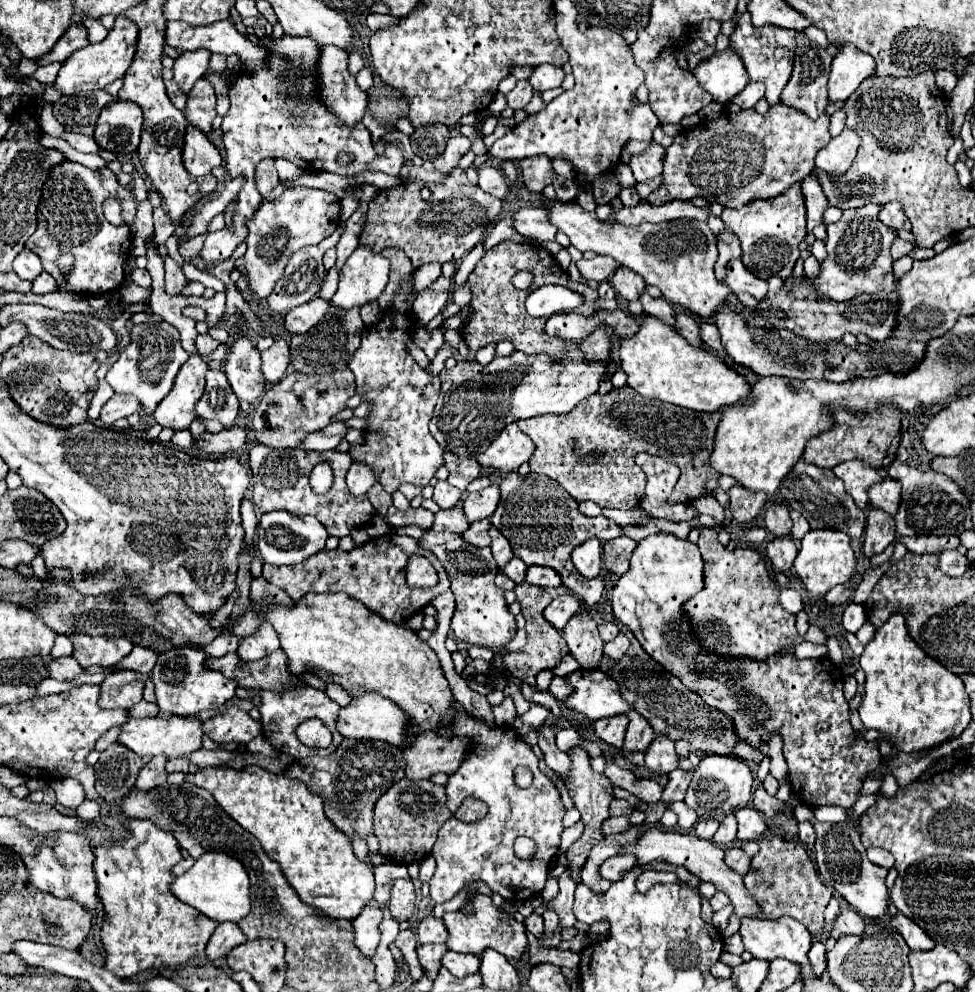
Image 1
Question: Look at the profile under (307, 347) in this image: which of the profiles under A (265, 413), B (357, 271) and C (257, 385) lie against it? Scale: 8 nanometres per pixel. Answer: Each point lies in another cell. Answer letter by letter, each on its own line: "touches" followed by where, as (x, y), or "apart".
A: touches (317, 375)
B: touches (342, 309)
C: apart

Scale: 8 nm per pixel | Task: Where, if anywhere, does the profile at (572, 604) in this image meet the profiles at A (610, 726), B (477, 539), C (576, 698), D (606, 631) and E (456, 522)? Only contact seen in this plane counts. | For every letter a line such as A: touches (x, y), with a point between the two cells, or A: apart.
A: apart
B: apart
C: apart
D: apart
E: apart

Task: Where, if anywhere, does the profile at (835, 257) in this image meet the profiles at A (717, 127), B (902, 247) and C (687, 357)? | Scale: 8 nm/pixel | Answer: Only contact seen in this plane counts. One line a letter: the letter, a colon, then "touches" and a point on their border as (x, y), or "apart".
A: apart
B: touches (890, 248)
C: apart

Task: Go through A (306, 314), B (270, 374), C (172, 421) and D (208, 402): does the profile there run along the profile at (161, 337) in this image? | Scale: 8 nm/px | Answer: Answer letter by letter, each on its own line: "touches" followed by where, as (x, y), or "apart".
A: apart
B: apart
C: touches (171, 386)
D: apart

